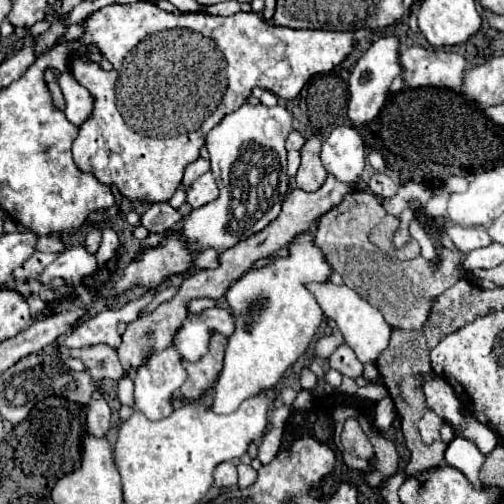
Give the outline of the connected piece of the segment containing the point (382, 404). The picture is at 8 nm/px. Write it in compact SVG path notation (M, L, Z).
M389 396L381 398L377 404L375 404L375 416L373 416L373 426L377 430L385 430L391 426L393 422L393 416L395 416L395 406L393 406L393 400Z

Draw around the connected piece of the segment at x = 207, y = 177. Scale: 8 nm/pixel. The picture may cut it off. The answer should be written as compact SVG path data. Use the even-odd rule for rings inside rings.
M205 172L187 190L187 202L191 204L191 208L201 208L201 206L213 202L217 198L217 194L219 194L219 190L217 190L213 174Z

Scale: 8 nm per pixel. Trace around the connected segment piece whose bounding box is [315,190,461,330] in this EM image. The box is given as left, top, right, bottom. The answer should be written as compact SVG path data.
M349 190L341 204L323 214L315 228L315 242L321 246L327 262L343 276L343 282L353 288L371 306L379 308L383 318L393 328L421 328L427 320L431 300L459 280L459 254L443 244L435 244L437 262L427 262L421 256L415 260L395 260L367 240L367 234L385 218L383 206L365 190Z

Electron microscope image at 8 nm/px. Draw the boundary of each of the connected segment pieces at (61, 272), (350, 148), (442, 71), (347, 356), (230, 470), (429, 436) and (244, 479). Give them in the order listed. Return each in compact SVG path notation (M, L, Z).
M77 246L61 252L57 260L51 262L39 278L41 282L53 282L53 278L61 278L65 286L77 286L87 274L93 274L95 270L95 256L91 256L83 246Z
M337 126L323 142L321 160L339 182L357 184L365 166L365 146L359 132L351 126Z
M411 46L401 52L401 76L405 86L423 88L457 88L463 82L467 62L463 56L445 50L425 50Z
M345 342L329 356L329 366L349 378L357 378L363 374L363 364L357 360L353 350L349 350Z
M221 462L215 468L215 486L229 488L237 484L237 468L233 462Z
M427 406L427 408L425 408L425 414L423 414L421 420L417 422L417 430L419 430L419 434L421 434L421 440L423 440L425 444L439 442L439 440L441 440L439 432L441 432L441 428L443 428L445 424L447 424L447 422L445 422L435 410L431 410L431 408Z
M239 464L237 468L239 468L239 486L241 488L247 488L247 486L251 486L257 480L257 470L253 466Z

